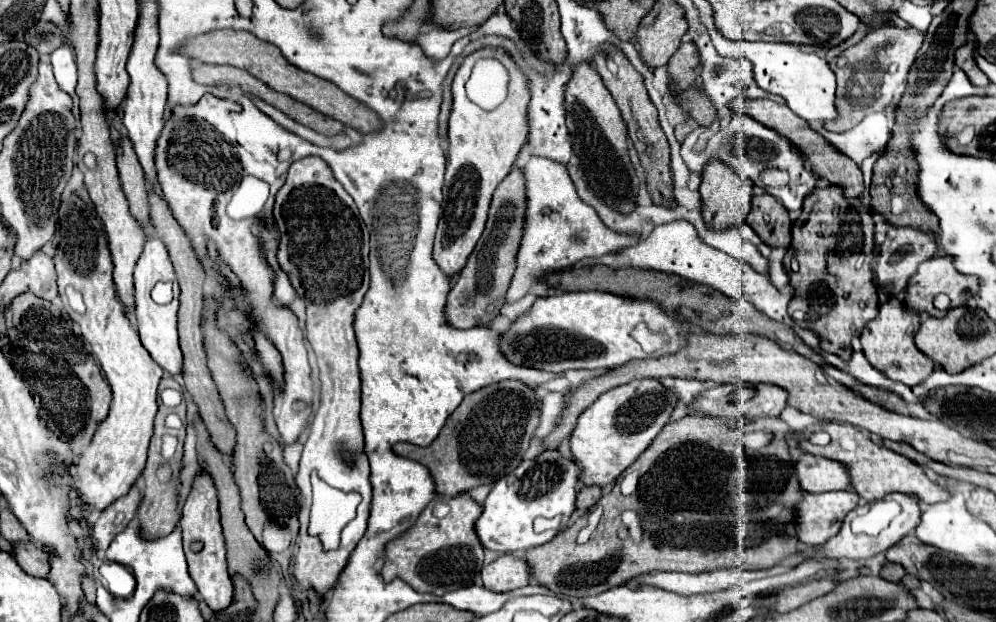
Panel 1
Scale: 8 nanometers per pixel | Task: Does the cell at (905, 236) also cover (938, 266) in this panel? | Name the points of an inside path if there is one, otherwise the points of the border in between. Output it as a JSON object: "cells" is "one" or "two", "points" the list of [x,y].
{"cells":"two","points":[[903,299],[908,280],[917,272],[919,265],[935,256]]}

